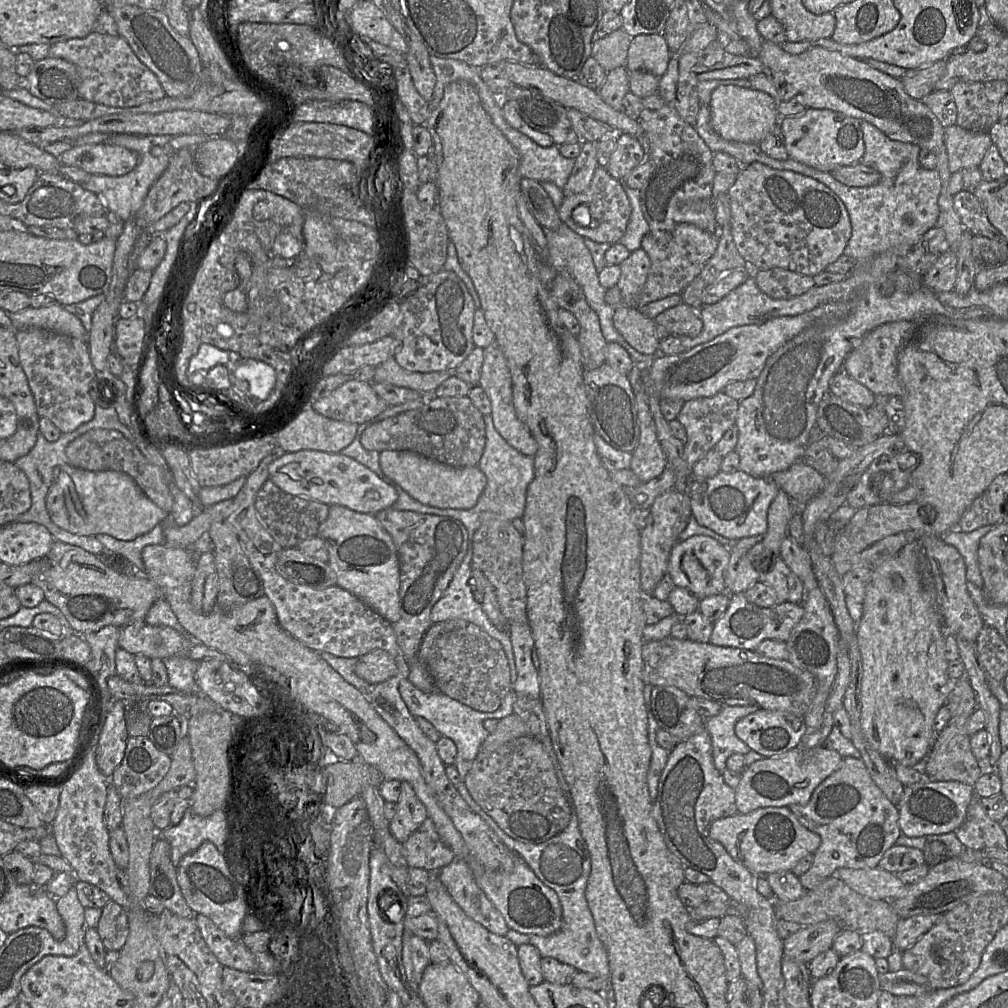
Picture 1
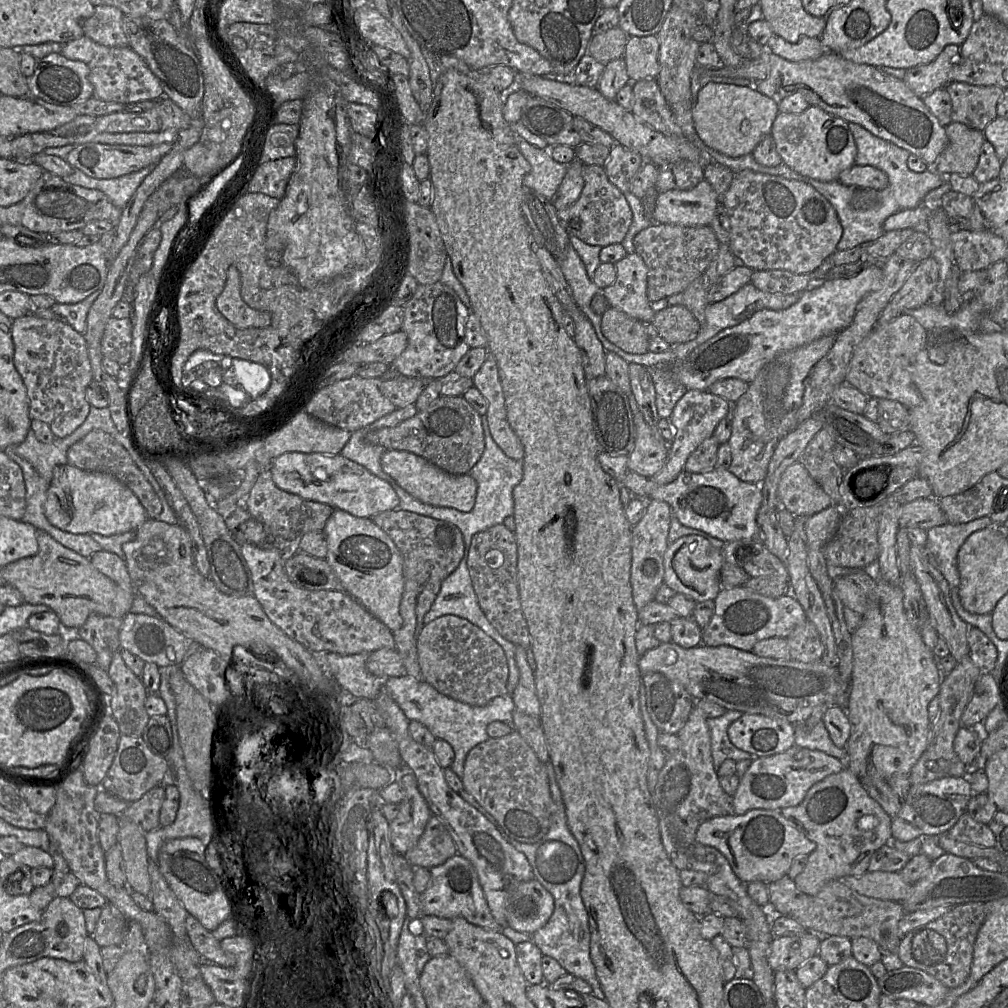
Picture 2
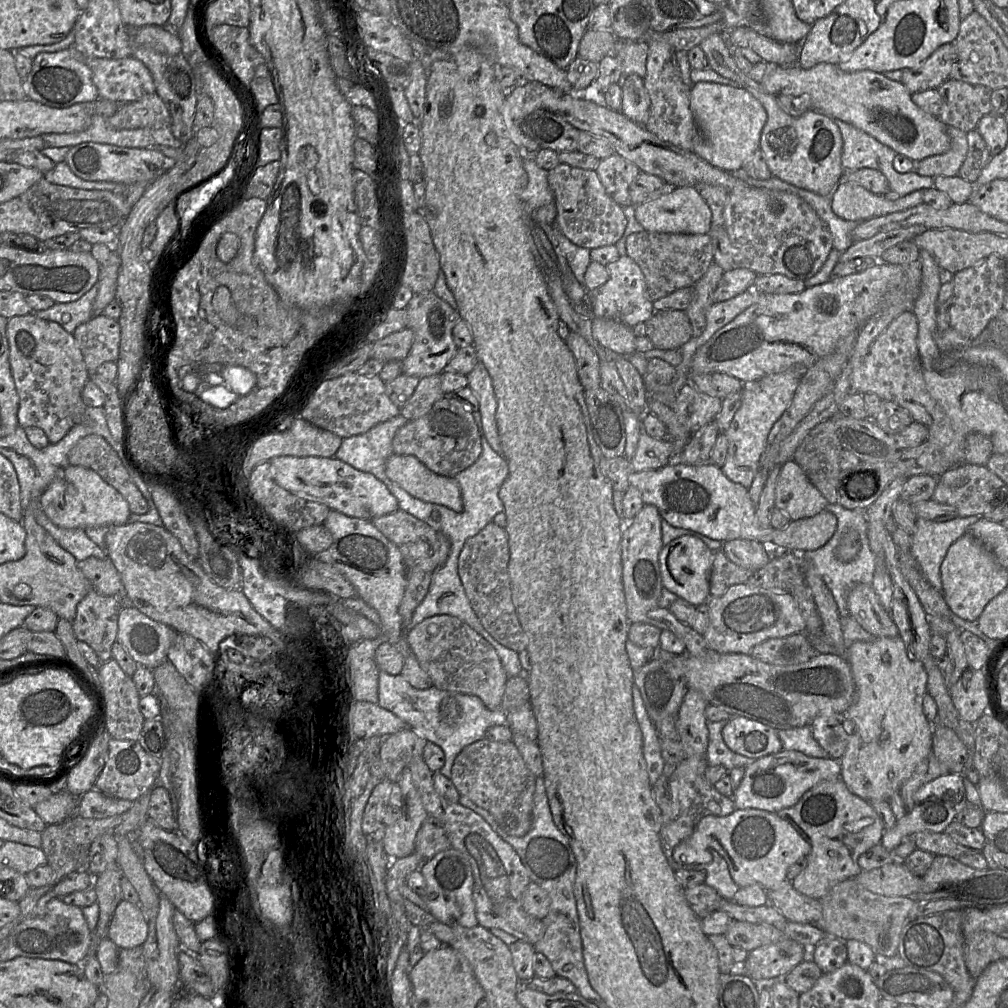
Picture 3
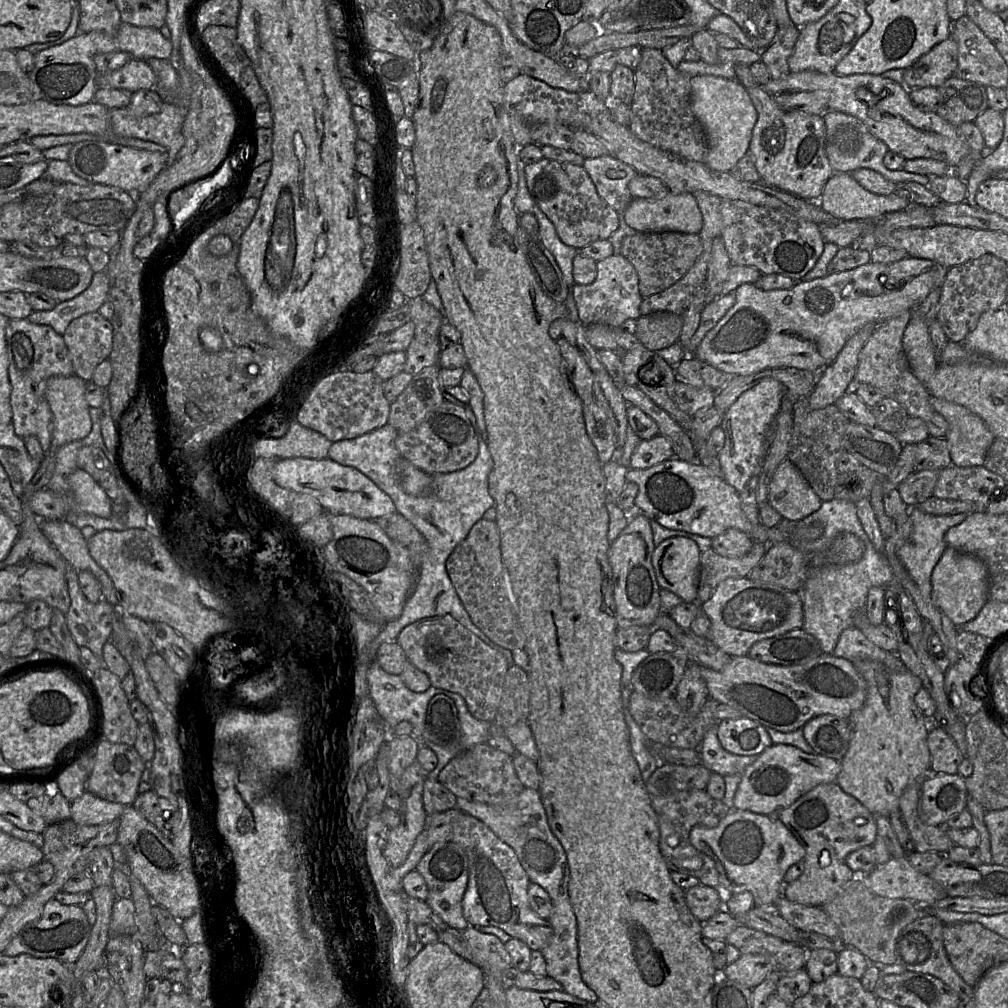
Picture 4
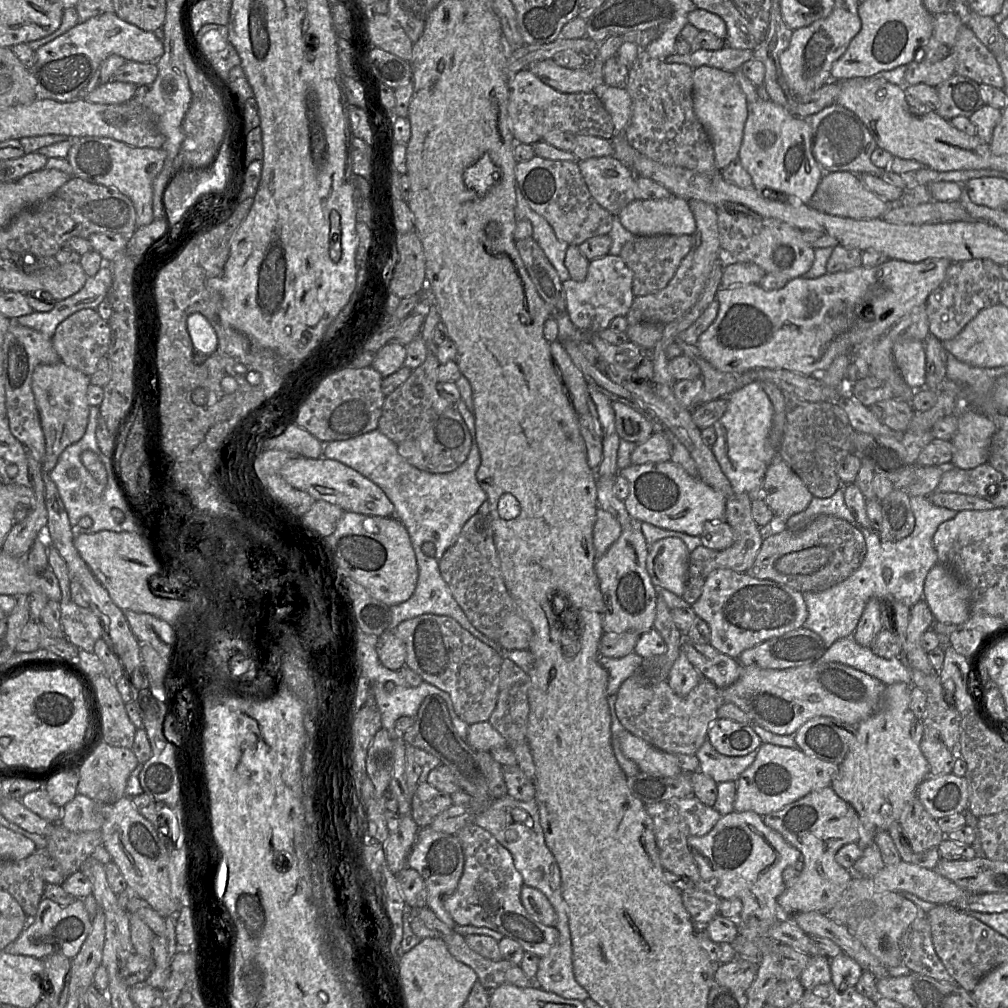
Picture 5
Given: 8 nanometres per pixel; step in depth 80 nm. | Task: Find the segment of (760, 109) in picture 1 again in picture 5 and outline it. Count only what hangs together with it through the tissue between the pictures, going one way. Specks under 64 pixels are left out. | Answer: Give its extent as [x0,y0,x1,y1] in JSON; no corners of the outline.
[692,66,748,172]

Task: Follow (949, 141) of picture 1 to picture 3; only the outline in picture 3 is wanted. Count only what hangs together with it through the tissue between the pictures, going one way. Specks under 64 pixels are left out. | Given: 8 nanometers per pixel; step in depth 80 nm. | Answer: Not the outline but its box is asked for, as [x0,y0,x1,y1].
[914,127,968,176]

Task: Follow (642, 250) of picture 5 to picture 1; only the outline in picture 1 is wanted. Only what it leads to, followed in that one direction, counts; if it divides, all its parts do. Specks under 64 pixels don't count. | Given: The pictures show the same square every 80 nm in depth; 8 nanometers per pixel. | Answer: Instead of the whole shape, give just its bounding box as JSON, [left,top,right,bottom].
[636,223,719,309]

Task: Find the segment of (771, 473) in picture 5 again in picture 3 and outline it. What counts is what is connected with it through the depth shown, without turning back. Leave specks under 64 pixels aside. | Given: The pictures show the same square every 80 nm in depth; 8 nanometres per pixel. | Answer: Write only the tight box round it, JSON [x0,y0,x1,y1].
[775,460,828,520]

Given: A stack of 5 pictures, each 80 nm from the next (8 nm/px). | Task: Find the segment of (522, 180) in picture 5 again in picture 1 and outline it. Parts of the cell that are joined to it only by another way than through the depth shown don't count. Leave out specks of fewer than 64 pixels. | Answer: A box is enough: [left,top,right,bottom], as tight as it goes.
[558,166,632,244]

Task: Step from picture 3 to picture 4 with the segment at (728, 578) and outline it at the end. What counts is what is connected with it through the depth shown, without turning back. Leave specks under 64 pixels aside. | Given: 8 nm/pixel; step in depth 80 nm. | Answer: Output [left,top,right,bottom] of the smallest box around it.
[697,542,765,604]

